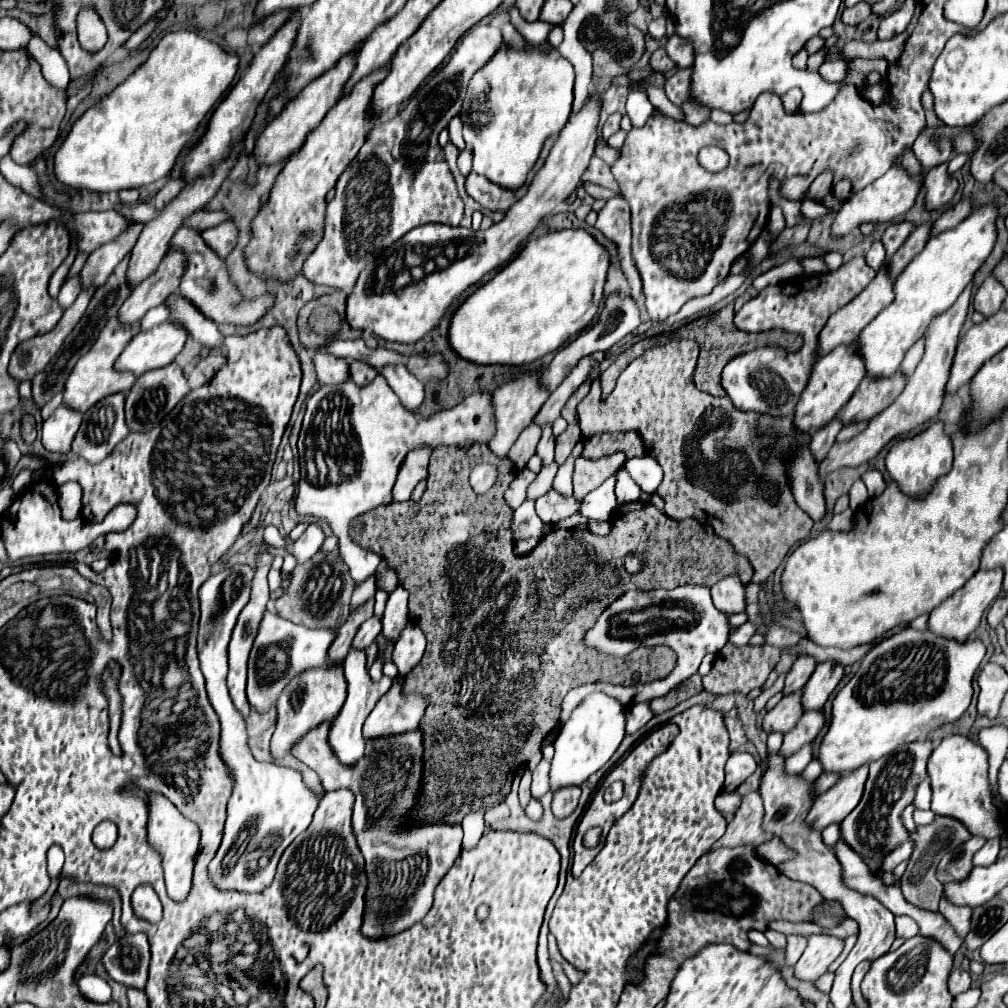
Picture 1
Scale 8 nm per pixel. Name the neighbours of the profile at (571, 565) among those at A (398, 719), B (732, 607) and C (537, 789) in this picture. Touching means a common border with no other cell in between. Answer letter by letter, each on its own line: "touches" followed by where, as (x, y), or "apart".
A: touches (418, 692)
B: touches (727, 576)
C: touches (537, 764)

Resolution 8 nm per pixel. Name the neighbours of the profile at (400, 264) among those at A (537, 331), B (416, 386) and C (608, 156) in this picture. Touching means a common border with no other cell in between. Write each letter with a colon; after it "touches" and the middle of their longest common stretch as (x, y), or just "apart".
A: touches (507, 262)
B: apart
C: touches (594, 147)

